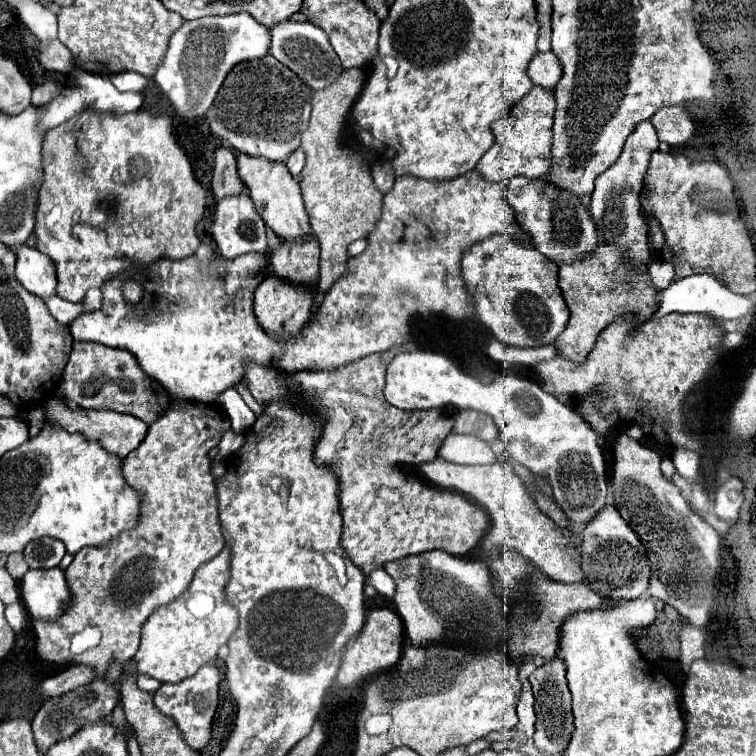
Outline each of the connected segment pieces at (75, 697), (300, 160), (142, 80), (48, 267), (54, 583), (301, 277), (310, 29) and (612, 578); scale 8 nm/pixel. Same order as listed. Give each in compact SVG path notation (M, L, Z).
M95 679L89 685L83 685L75 691L69 691L61 697L49 697L41 703L39 711L35 713L31 727L33 727L33 737L35 737L35 745L41 753L47 753L47 749L67 737L73 737L77 731L81 731L81 727L89 725L89 723L101 723L105 721L105 717L111 713L111 709L115 707L119 699L119 687L107 685L103 679Z
M299 147L299 149L295 149L295 153L291 153L289 157L287 157L287 169L289 169L289 173L291 175L299 175L301 173L301 169L303 169L303 165L305 165L305 153L303 153L303 149Z
M134 71L115 73L111 75L113 85L124 92L142 92L146 88L146 77Z
M25 245L21 249L17 249L15 255L17 255L15 275L17 275L19 283L41 299L53 297L57 293L55 263L41 251L25 247Z
M59 567L29 569L21 579L21 595L31 617L43 621L55 621L63 609L71 607L65 573Z
M279 237L277 249L271 253L271 271L277 277L289 279L293 283L305 283L305 285L317 287L319 241L311 237L309 241L289 243Z
M283 21L279 25L273 25L269 53L277 61L287 65L293 73L297 73L301 77L301 81L307 83L313 91L321 91L327 85L333 85L339 79L339 75L343 73L343 65L341 65L337 53L333 51L327 33L309 21L305 21L305 23Z
M607 505L597 513L593 521L583 527L583 549L581 549L581 565L587 577L589 587L607 599L629 601L641 597L651 579L651 563L647 559L647 551L639 541L637 533L629 527L629 523L621 517L621 513Z

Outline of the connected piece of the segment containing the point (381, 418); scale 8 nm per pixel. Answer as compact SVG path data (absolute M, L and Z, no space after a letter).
M381 355L355 361L347 369L297 371L293 375L247 365L245 381L261 405L287 401L289 395L299 391L299 395L311 395L313 411L325 415L323 433L313 457L337 475L343 517L341 545L365 575L371 575L389 561L435 549L465 555L481 541L489 525L489 517L487 513L483 517L481 507L465 495L431 485L409 471L437 457L443 439L453 429L453 419L445 417L439 409L405 413L389 405L383 397L385 363Z

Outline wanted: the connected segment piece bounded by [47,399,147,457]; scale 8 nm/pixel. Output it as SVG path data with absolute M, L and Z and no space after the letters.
M49 399L49 403L47 403L47 419L59 423L63 429L69 429L71 433L79 431L79 433L85 433L89 439L101 441L101 445L103 445L109 453L119 455L119 457L127 457L133 449L139 447L139 443L141 443L141 441L145 439L145 435L147 435L147 425L145 425L141 419L137 419L137 417L121 415L121 413L115 413L115 411L69 409L65 403L61 403L61 401L57 401L57 399Z

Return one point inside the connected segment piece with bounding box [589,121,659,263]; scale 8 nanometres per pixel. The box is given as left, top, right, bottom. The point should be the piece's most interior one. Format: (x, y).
(616, 202)

